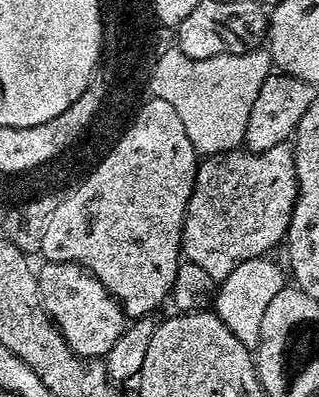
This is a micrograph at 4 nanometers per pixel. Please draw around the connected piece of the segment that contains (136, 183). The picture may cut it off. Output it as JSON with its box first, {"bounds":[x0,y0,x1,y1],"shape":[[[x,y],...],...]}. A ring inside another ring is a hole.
{"bounds":[39,96,197,320],"shape":[[[154,96],[148,97],[143,104],[146,110],[139,115],[135,129],[120,142],[119,149],[82,190],[54,209],[39,250],[46,261],[75,262],[83,266],[114,294],[119,307],[131,320],[154,315],[154,310],[163,301],[167,302],[172,293],[181,261],[183,221],[194,190],[197,167],[197,152],[173,104]]]}

